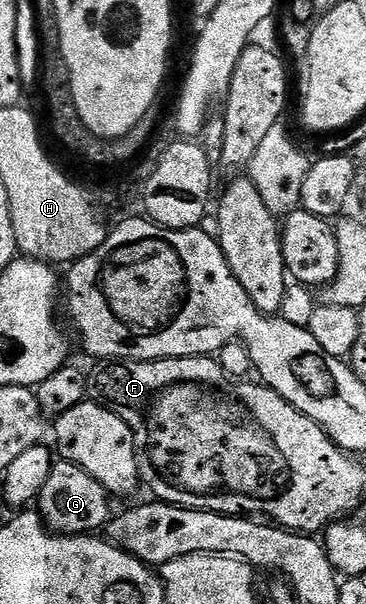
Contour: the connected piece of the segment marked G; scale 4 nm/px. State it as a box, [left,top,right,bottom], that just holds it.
[37,461,113,535]

